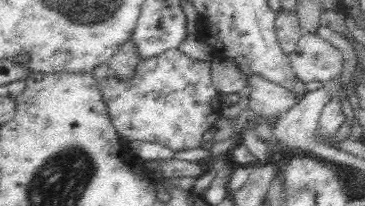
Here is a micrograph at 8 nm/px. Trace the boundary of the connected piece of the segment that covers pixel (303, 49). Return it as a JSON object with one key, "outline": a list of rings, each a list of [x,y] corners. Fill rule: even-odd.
{"outline":[[[303,32],[296,50],[288,54],[292,70],[302,82],[319,80],[324,83],[342,72],[342,54],[338,45],[332,45],[315,32]]]}

